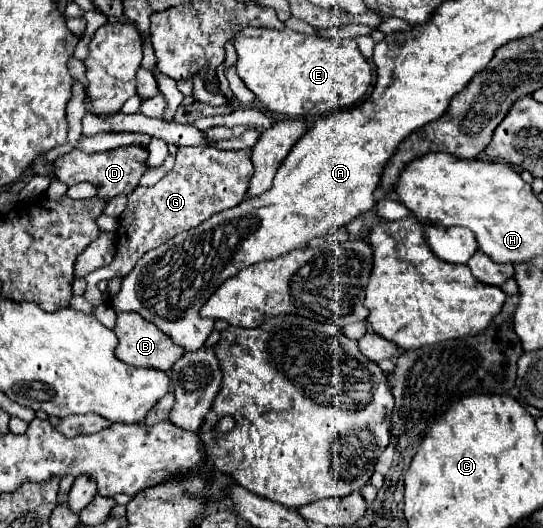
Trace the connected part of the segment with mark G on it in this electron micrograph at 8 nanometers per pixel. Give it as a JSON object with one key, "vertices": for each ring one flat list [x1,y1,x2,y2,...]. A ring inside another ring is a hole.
{"vertices":[[180,147,176,153,174,169,152,187,136,187,128,195,128,205,118,219,118,251,110,265,100,267,86,275,84,299,90,305,102,305,104,297,98,289,98,281,112,279,114,275,128,275,138,257,156,249,174,235,188,231,214,213,236,207,248,193,254,165,248,151,220,151,214,147]]}

